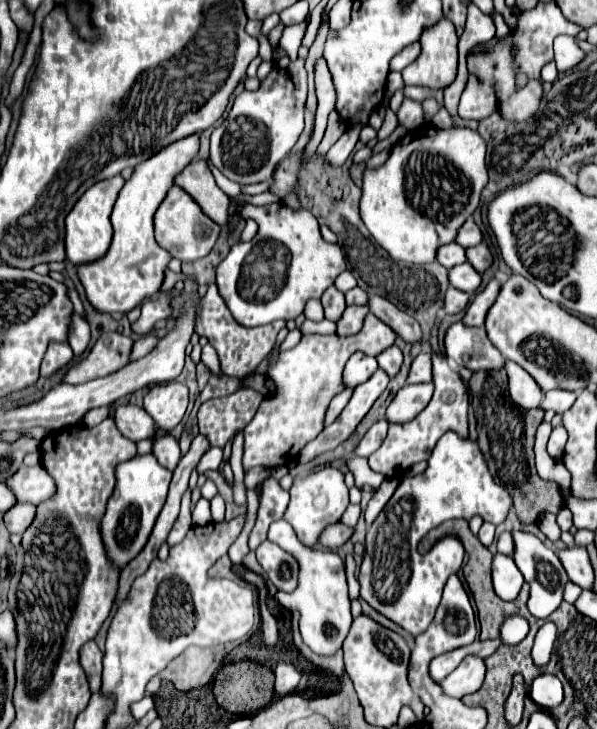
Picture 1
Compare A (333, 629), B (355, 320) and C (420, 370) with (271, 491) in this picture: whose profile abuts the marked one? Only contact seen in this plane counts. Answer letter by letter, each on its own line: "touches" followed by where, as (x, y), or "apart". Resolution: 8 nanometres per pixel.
A: touches (270, 526)
B: apart
C: apart

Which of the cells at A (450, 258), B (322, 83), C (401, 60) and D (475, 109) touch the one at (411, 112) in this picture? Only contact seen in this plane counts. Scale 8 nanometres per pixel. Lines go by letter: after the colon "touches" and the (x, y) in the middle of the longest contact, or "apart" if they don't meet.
A: apart
B: apart
C: apart
D: apart

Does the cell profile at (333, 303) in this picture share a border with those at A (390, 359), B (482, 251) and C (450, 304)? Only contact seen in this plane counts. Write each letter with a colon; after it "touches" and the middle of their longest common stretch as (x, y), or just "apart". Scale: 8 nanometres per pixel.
A: apart
B: apart
C: apart

